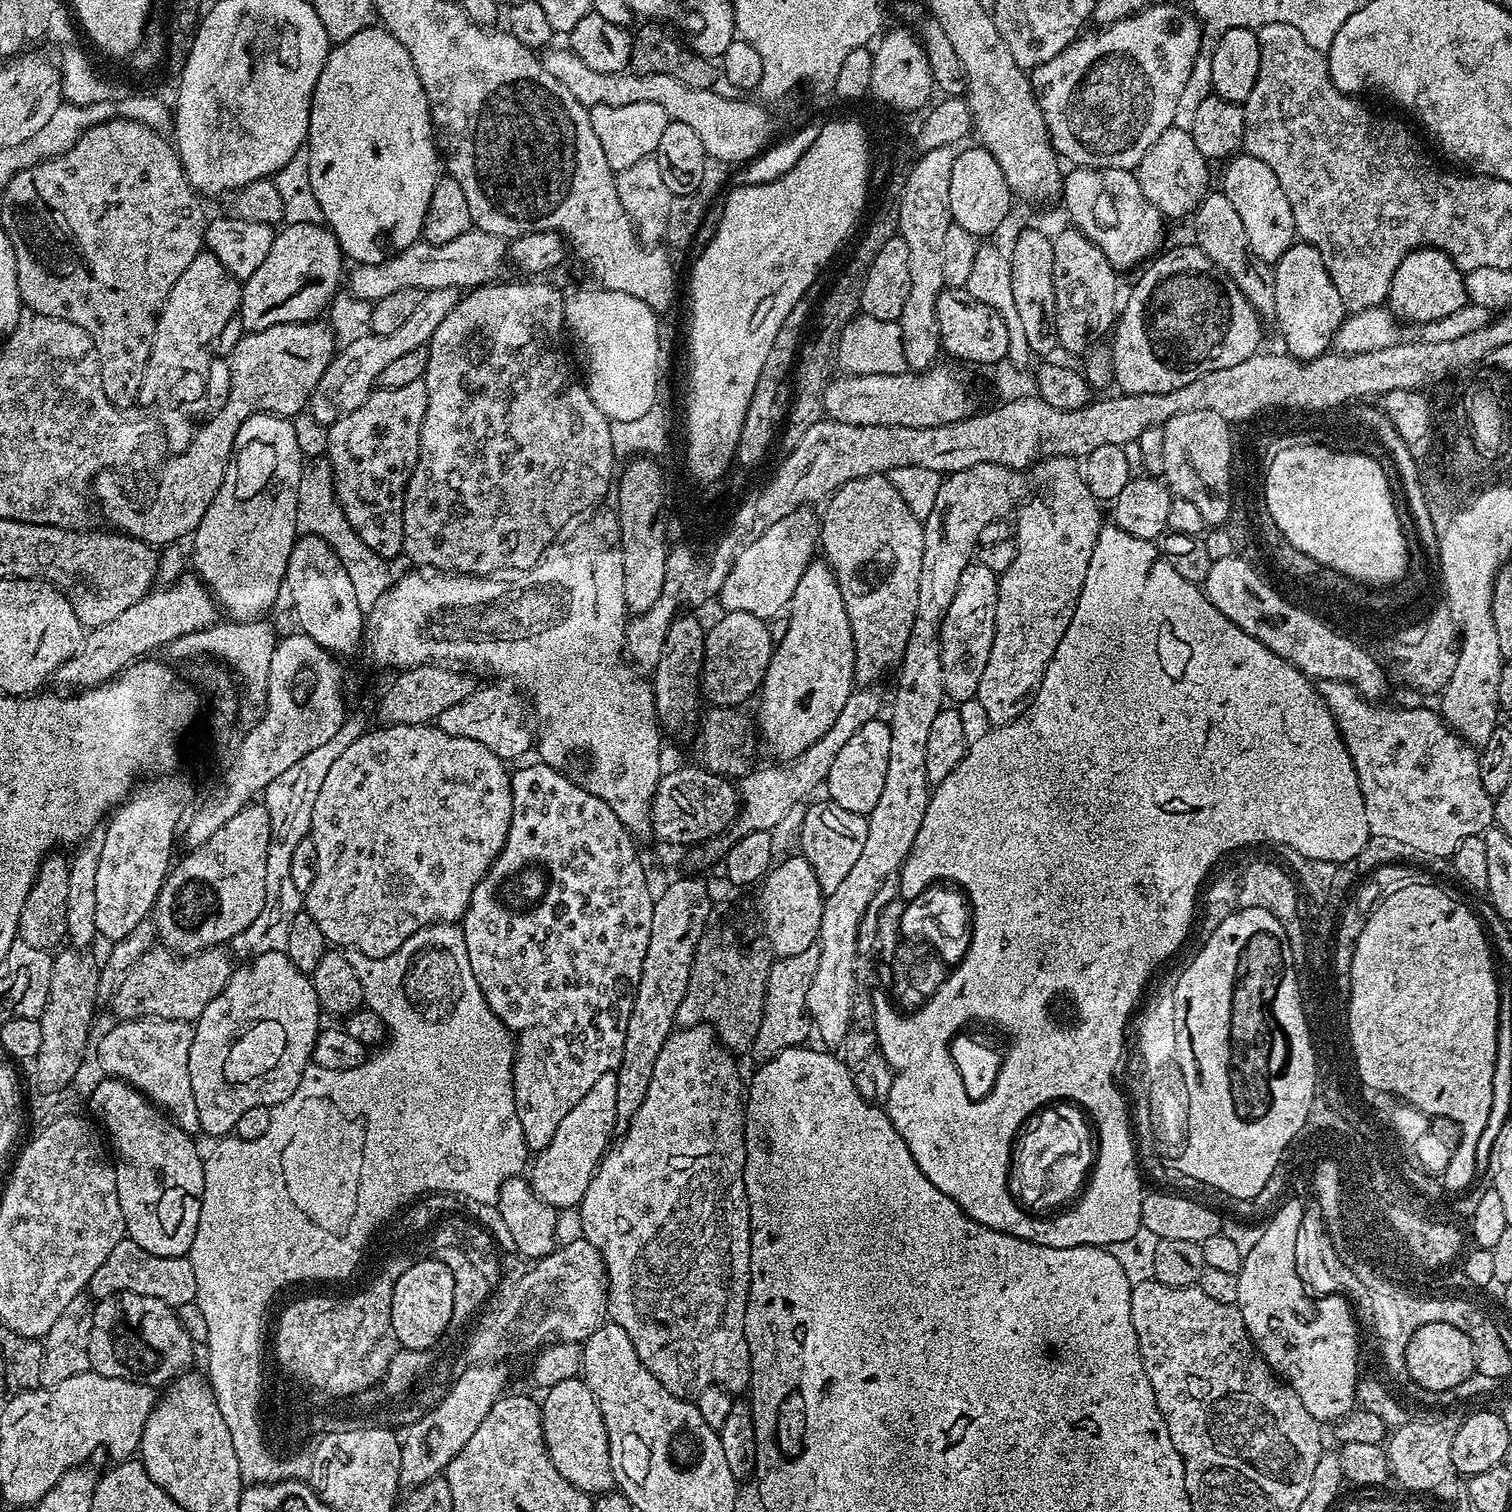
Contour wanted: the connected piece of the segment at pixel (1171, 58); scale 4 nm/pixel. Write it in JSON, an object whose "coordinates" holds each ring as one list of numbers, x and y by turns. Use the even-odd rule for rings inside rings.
{"coordinates":[[1149,3,1148,7,1132,16,1109,24,1099,29,1100,33,1088,34,1084,40,1073,40,1065,44,1059,54,1050,58,1050,62,1040,64,1031,69,1030,79,1033,88,1039,90,1038,99,1044,121,1048,127,1048,135,1052,138,1052,147,1069,165,1081,168,1126,168,1135,169,1140,159,1150,150,1153,142,1167,130,1173,127,1174,110,1178,106,1178,94,1182,94,1182,86,1186,86,1186,78,1196,56,1202,50,1200,44,1201,25,1191,11,1183,12,1172,4],[1132,28,1132,37,1127,40,1124,35],[1128,50,1128,52,1164,52,1164,92,1156,88,1156,92,1120,92,1120,104,1106,104,1106,92,1098,92,1100,88,1100,64,1098,68,1090,66,1086,70,1084,56,1094,56,1098,52]]}

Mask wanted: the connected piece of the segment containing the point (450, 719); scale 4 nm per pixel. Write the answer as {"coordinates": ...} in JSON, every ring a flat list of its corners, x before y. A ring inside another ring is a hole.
{"coordinates":[[492,682,496,684,488,684,485,686,485,688,477,687,474,691,472,691,466,698,462,698,462,702,454,702,454,706,447,707,446,710,442,710,442,714,440,716,437,716,434,723,436,727,440,728,445,732,446,734,454,734,458,738,470,738,474,742,482,742,482,746,486,746,486,750,490,750,490,754,494,754,498,757,499,760,505,761,505,762,511,762,511,760,519,761,521,758,519,756,524,756,529,751,530,753,533,751,534,748,534,728,532,725,532,728,530,725,528,725,528,716,530,720,530,708,529,705,526,703,525,697,521,695,519,691,515,687,514,689,511,688,511,683,508,682]]}

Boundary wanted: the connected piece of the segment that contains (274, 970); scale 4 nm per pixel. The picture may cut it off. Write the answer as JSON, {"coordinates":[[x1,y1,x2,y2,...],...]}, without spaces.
{"coordinates":[[262,953,261,956,253,956,247,962,241,963,226,982,222,994,218,994,218,998,214,998,214,1002,210,1002,210,1006,206,1006,206,1010,202,1010,200,1017,194,1021,196,1033,190,1046,190,1087,194,1090,194,1106,198,1106,199,1131,205,1132,208,1136,216,1136,215,1138,227,1137,235,1129,240,1115,246,1110,254,1106,272,1108,290,1098,290,1094,298,1090,298,1082,302,1082,302,1073,310,1066,316,1035,322,1027,320,1016,322,1017,322,1009,318,1002,318,994,314,994,309,973,298,970,298,966,294,966,294,962,290,962,285,953]]}

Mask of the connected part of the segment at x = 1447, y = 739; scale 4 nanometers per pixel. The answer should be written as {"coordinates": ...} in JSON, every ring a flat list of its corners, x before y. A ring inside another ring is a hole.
{"coordinates":[[1317,680,1315,681,1316,692,1323,698,1330,714,1336,719,1336,725,1340,731,1340,737,1344,740,1346,750,1354,762,1354,770,1358,774,1358,786,1362,790,1362,802,1366,806,1366,822,1368,831,1373,836,1382,838,1395,838,1397,842,1407,842,1409,846,1414,846,1422,850,1425,858,1431,856,1444,856,1450,858,1462,842,1462,838,1479,836,1486,829,1493,827,1494,824,1494,797,1486,794,1486,786,1482,786,1482,778,1478,778,1478,756,1469,745,1465,744,1451,728,1444,722,1443,716,1439,711,1428,708,1387,708,1384,702,1373,702,1371,699,1360,695,1359,690,1352,684,1346,684,1341,680]]}

